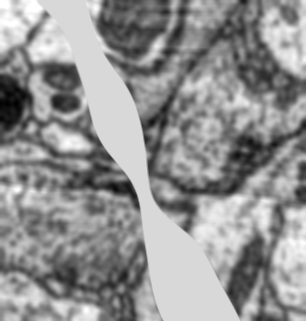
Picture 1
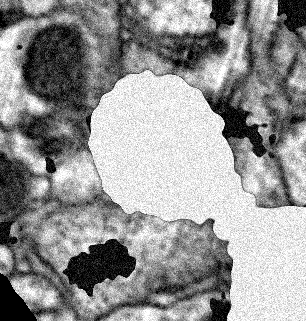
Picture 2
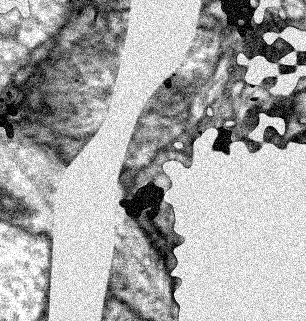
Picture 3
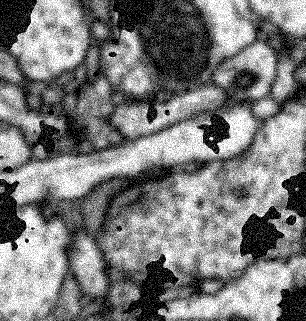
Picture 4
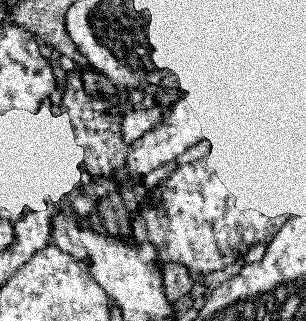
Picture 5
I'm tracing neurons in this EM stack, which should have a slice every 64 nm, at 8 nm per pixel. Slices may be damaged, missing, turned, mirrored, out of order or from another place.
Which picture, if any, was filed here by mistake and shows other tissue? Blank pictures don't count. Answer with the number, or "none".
none

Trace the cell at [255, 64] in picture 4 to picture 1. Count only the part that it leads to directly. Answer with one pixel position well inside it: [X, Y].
[64, 94]

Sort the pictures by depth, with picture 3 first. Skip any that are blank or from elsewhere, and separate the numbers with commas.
3, 1, 2, 5, 4

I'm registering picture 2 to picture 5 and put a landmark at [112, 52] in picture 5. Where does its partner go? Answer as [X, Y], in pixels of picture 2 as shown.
[88, 65]

